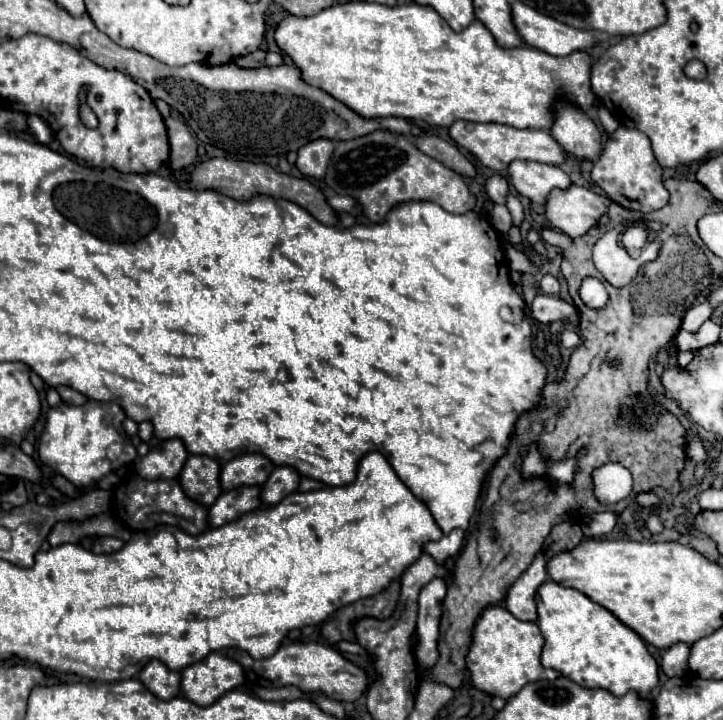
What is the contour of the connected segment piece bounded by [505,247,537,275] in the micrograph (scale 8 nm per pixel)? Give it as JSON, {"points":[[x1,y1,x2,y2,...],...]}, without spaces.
{"points":[[509,247,507,251,505,251,505,255,507,255,507,261,509,261,509,267,513,269,513,271,527,271,527,273,531,273,531,275,535,275,537,273,537,269,533,267,533,263,519,251,519,249,515,249,515,247]]}

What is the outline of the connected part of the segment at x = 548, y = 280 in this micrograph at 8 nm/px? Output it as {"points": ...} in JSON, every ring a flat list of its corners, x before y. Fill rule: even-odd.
{"points":[[543,275,541,283,539,283,539,289,545,293,545,295,555,295,559,293,559,281,551,275]]}

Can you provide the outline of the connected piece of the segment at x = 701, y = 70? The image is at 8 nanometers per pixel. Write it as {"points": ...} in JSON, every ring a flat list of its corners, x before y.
{"points":[[689,61,687,65,685,65,685,75,689,77,689,79,705,79,707,77,707,71,705,71,705,65,701,63,701,61]]}

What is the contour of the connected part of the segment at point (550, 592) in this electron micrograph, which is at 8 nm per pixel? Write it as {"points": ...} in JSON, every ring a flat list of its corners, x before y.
{"points":[[547,581,537,591,537,611,537,625,545,637,541,653,543,667,559,671,581,687,599,687,613,695,637,691,641,699,647,699,657,687,659,667,649,655,643,639,581,591,565,589,555,581]]}

